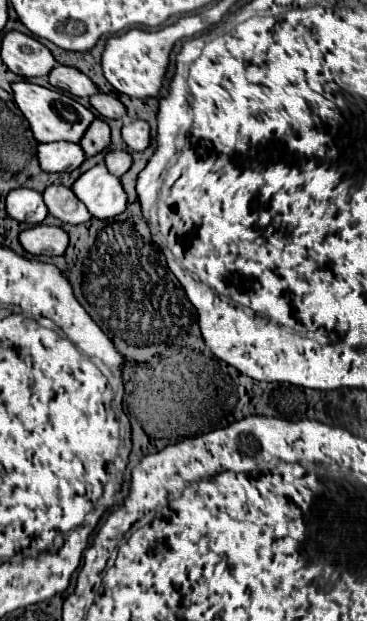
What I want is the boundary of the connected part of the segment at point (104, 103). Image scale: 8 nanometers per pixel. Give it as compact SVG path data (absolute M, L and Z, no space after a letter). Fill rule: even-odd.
M96 94L96 96L88 98L88 104L104 120L110 120L110 118L118 118L120 120L120 118L126 116L126 108L114 96Z

